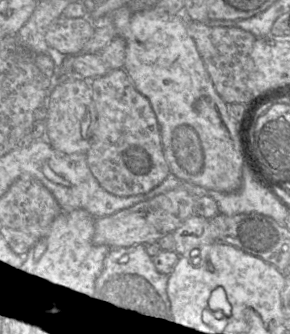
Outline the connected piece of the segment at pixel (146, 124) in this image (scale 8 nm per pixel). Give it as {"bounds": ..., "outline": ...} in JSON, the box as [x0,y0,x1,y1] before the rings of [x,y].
{"bounds":[86,68,170,197],"outline":[[[124,68],[110,70],[90,82],[96,108],[96,128],[86,153],[89,169],[107,192],[128,197],[145,194],[170,174],[160,128],[149,100],[139,93]]]}

